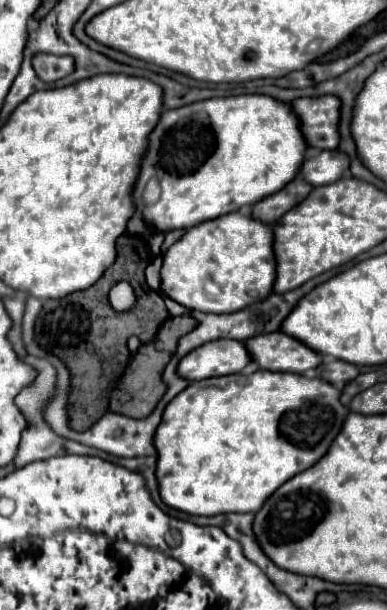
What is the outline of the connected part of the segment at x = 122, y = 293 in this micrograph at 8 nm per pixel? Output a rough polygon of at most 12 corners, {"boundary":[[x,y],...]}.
{"boundary":[[127,282],[111,288],[109,300],[117,310],[135,304],[133,288]]}

